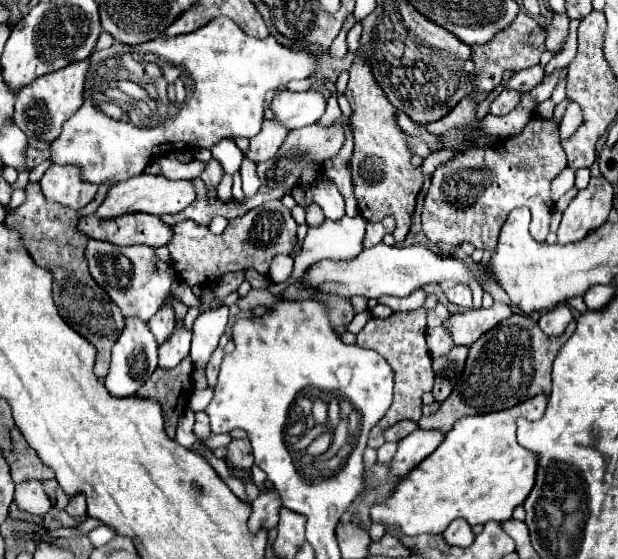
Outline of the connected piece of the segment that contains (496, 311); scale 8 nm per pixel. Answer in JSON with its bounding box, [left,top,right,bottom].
[443,304,511,346]

